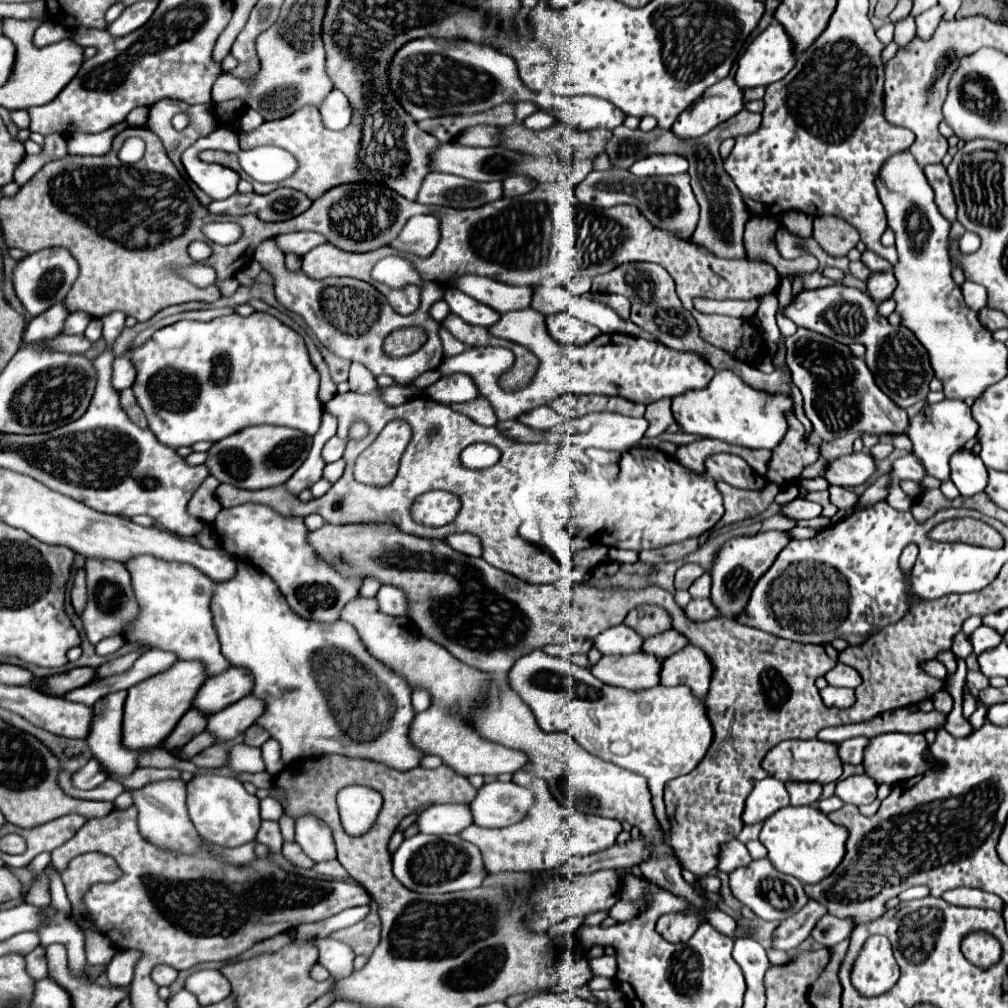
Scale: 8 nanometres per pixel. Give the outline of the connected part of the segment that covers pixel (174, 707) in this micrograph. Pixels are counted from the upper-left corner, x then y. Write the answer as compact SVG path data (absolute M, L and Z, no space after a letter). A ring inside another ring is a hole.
M179 661L171 669L131 687L123 717L123 743L127 749L135 751L145 747L159 747L159 741L163 741L179 723L179 719L193 707L193 699L207 679L209 675L203 661Z

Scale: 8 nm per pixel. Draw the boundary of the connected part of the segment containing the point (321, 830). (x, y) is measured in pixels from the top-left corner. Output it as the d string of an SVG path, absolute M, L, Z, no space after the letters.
M301 815L295 819L295 841L317 863L337 857L331 829L313 815Z

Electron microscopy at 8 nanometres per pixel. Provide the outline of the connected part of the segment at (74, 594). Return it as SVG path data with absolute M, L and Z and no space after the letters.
M77 569L73 587L71 587L71 603L77 615L83 613L85 603L87 603L87 581L85 581L85 569Z

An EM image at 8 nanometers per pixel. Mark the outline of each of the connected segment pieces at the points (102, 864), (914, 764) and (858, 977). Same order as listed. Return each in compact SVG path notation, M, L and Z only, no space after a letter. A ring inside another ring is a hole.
M97 852L75 857L67 865L67 869L61 871L61 879L65 883L65 891L73 907L73 917L77 919L81 929L99 933L83 903L85 893L95 883L111 883L111 881L117 881L119 877L121 877L119 865L111 857Z
M911 733L877 735L869 741L869 745L863 751L865 775L869 775L877 785L881 785L881 783L897 785L915 775L923 775L931 767L931 761L923 759L925 749L927 749L927 741L923 735L911 735Z
M869 937L859 953L851 981L861 995L875 997L889 991L899 979L899 967L887 937Z

